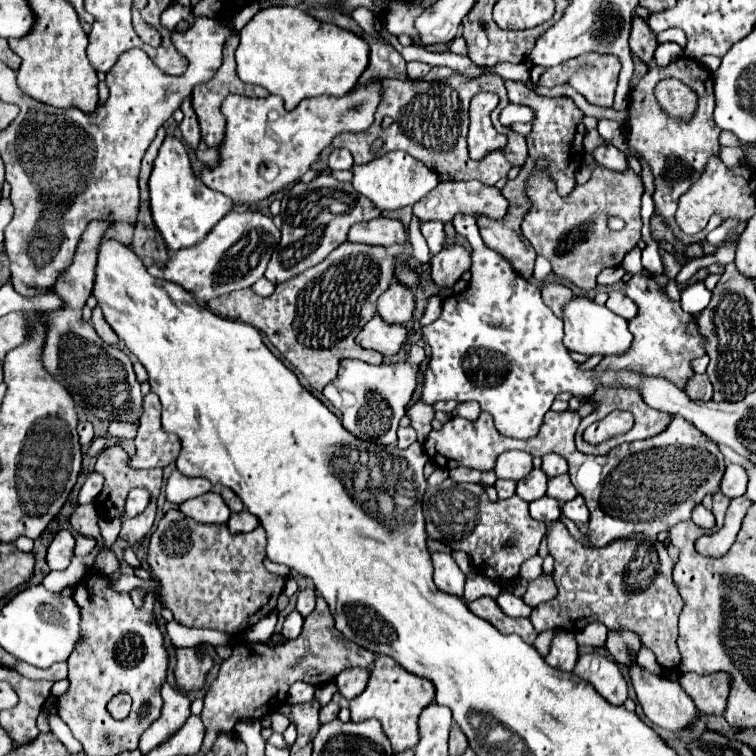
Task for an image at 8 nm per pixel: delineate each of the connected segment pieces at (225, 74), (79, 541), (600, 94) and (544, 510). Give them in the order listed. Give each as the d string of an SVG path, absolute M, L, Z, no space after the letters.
M233 36L233 38L229 38L229 40L225 42L223 66L217 70L217 74L215 74L209 82L205 82L205 84L201 84L201 86L197 86L197 88L193 90L193 110L195 110L197 118L199 118L201 138L203 138L203 142L205 142L209 148L219 148L219 146L223 144L225 116L223 116L223 112L221 112L221 104L223 104L223 100L225 100L229 94L243 94L243 96L253 96L253 98L261 98L261 96L267 96L267 94L269 94L267 90L263 90L263 88L259 88L259 86L243 84L243 82L237 78L237 74L235 74L235 48L237 48L237 44L239 44L239 38L237 38L237 36Z
M79 535L76 537L74 554L76 556L87 555L92 551L95 545L96 545L96 540L94 538L89 538Z
M589 54L589 56L577 56L577 60L567 60L565 64L553 68L533 68L531 82L535 86L545 86L545 88L553 88L557 84L571 84L579 94L583 94L587 102L597 106L611 106L619 72L621 72L621 62L617 60L617 56Z
M543 496L535 502L529 504L529 512L535 520L539 522L555 522L561 518L561 506L555 498L549 498L549 496Z

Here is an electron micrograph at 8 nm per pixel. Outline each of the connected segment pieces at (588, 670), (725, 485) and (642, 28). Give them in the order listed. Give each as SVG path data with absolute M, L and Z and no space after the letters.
M599 652L579 656L573 674L589 682L609 704L623 704L627 700L627 682L621 668Z
M729 464L721 482L721 492L729 498L741 496L747 490L747 472L739 464Z
M633 18L629 46L631 46L631 52L637 54L645 64L651 64L657 42L655 42L655 34L647 28L643 18Z

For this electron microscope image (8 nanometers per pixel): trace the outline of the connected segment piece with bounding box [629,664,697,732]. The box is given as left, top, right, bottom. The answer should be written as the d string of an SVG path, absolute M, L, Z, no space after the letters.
M637 664L629 670L629 674L631 674L631 682L633 682L635 692L639 692L637 700L639 700L641 708L643 708L645 716L653 724L657 724L657 726L661 726L665 730L671 730L671 732L683 732L691 724L695 724L697 706L693 704L693 700L683 692L683 688L677 682L671 682L671 680L667 680L663 676L655 676L655 674L647 672L647 670L641 670Z

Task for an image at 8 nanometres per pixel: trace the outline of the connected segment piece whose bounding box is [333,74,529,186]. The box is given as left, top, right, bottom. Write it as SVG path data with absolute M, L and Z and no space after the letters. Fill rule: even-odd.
M485 74L485 76L479 76L479 78L465 78L465 76L451 76L447 80L435 80L435 82L411 82L411 80L399 80L399 78L385 78L381 80L381 104L377 106L377 112L375 112L375 120L373 124L365 130L365 132L341 132L341 136L337 136L333 140L333 146L335 148L347 148L353 158L355 158L355 164L363 164L363 162L369 162L375 158L375 152L371 150L373 142L377 138L383 140L383 146L379 150L379 154L387 154L391 150L403 150L407 154L411 154L413 158L421 160L427 168L431 168L435 174L439 176L451 176L453 182L459 182L459 180L479 180L487 186L495 186L497 180L505 178L509 174L509 170L515 166L515 164L525 164L529 152L527 152L527 142L525 142L525 136L513 132L509 126L501 126L501 132L507 132L507 146L503 150L497 150L497 152L489 152L489 156L483 156L481 160L473 160L469 154L467 154L467 130L469 130L469 102L471 98L477 94L477 92L495 92L501 102L497 106L497 116L499 112L509 106L509 96L505 92L505 84L503 84L503 78L501 76L495 76L495 74ZM389 116L393 118L393 124L389 128L381 128L381 120Z

